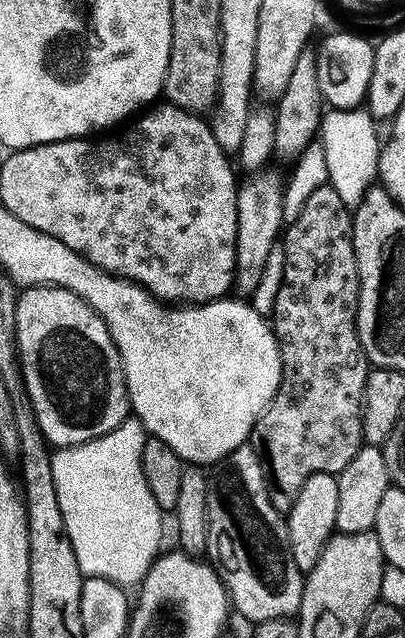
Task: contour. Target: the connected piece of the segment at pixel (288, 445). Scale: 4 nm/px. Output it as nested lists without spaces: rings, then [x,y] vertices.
[[[331,185],[314,190],[306,203],[302,205],[302,211],[296,220],[289,222],[282,231],[282,246],[284,249],[284,284],[278,289],[276,300],[270,312],[270,326],[276,335],[276,344],[280,350],[280,387],[276,396],[270,401],[270,405],[258,417],[258,421],[252,426],[251,442],[262,452],[266,460],[267,470],[270,472],[271,482],[287,497],[294,497],[302,489],[302,485],[314,473],[330,473],[339,476],[350,461],[365,446],[362,433],[362,417],[364,416],[364,390],[366,389],[366,377],[370,370],[370,364],[366,353],[362,349],[362,341],[358,337],[356,328],[356,310],[358,309],[358,297],[360,296],[360,278],[358,277],[358,261],[354,253],[354,241],[352,240],[352,211],[334,193]]]

